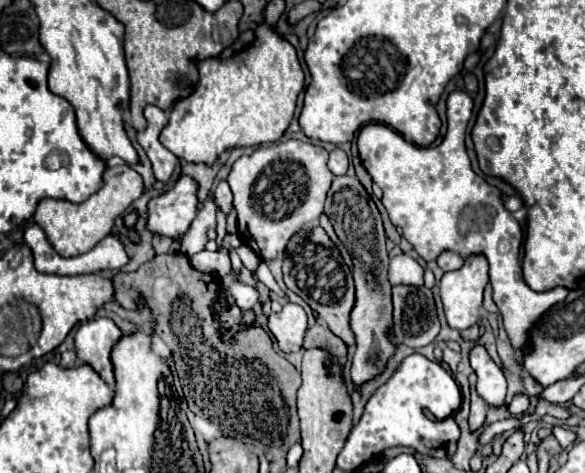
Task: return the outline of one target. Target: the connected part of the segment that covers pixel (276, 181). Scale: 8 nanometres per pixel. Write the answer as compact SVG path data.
M297 139L259 147L233 163L227 183L235 195L237 229L243 239L263 261L275 259L285 251L295 231L319 221L325 195L331 187L333 173L327 167L327 151L313 143Z

